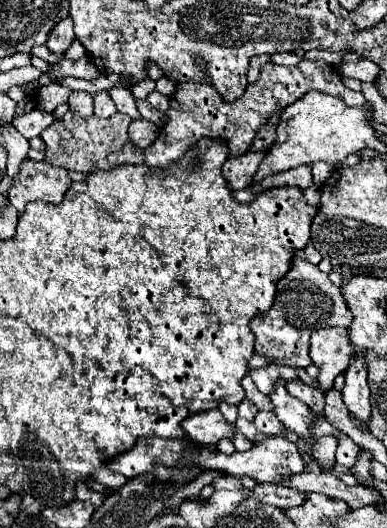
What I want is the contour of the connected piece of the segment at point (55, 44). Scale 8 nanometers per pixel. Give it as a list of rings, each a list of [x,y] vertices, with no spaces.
[[[64,19],[60,21],[48,35],[48,41],[46,41],[46,47],[48,51],[52,51],[56,57],[62,57],[64,51],[70,47],[74,39],[74,31],[72,31],[72,21],[70,19]]]

